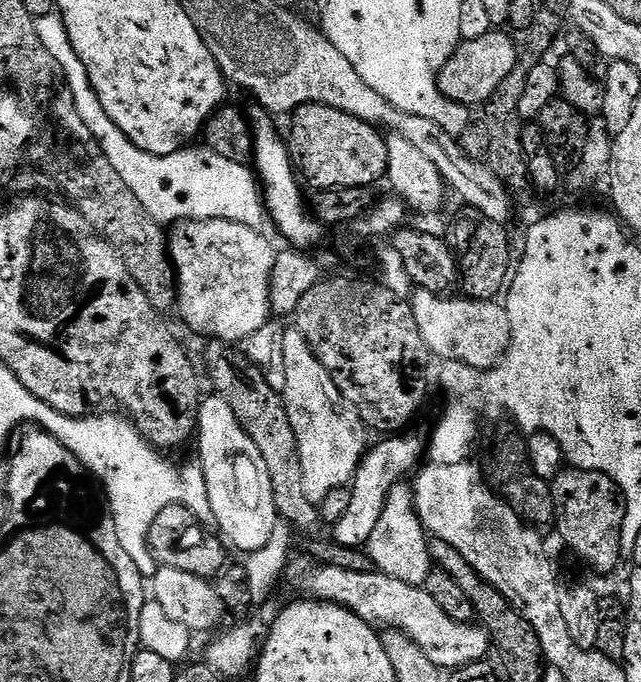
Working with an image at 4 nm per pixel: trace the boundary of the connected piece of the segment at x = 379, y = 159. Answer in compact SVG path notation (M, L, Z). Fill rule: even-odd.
M303 104L291 113L292 125L286 128L286 143L292 167L302 177L305 185L317 188L367 188L383 177L387 170L387 142L381 129L362 122L350 114L325 104Z

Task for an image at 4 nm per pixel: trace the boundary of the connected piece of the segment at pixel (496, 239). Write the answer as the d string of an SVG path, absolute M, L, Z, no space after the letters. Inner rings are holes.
M467 206L461 207L460 217L452 228L450 245L459 261L459 283L464 286L463 295L470 300L496 300L505 291L514 268L512 244L508 241L508 228L498 222L490 222L486 214Z

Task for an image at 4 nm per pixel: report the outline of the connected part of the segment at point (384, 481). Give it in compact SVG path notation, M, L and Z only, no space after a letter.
M392 434L381 444L373 443L365 452L360 467L356 470L356 476L350 485L351 503L347 507L346 514L342 516L334 527L334 540L346 547L360 548L367 545L368 534L371 528L378 526L378 518L382 518L382 510L386 506L386 498L390 490L396 484L405 479L404 476L412 467L415 469L421 463L426 452L426 440L420 436L408 436L409 434Z

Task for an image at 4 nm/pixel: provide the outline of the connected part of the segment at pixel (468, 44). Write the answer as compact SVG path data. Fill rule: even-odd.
M493 30L482 38L464 40L440 71L440 92L448 100L459 104L483 105L494 94L498 84L514 69L517 51L517 41L512 41L504 30Z

